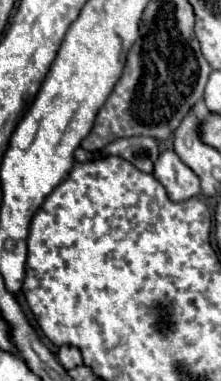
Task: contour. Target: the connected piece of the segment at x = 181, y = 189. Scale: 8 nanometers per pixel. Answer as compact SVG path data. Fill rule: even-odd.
M176 151L160 153L158 161L154 163L152 175L160 181L166 189L170 201L186 201L200 193L200 179L198 175L180 161Z

